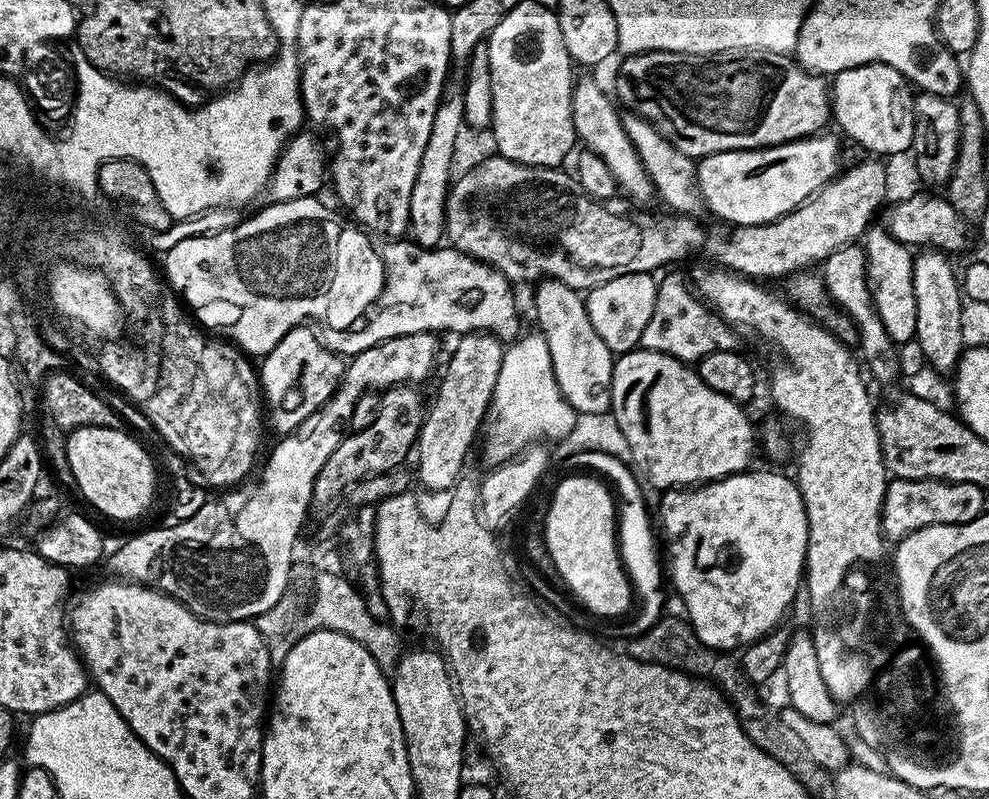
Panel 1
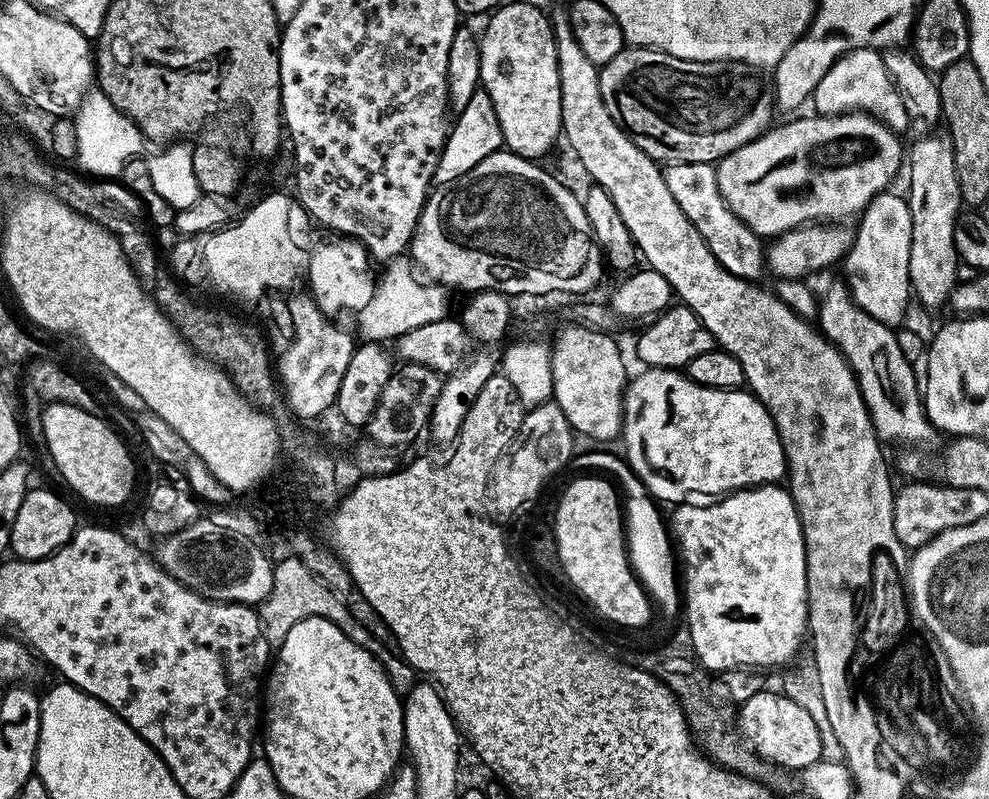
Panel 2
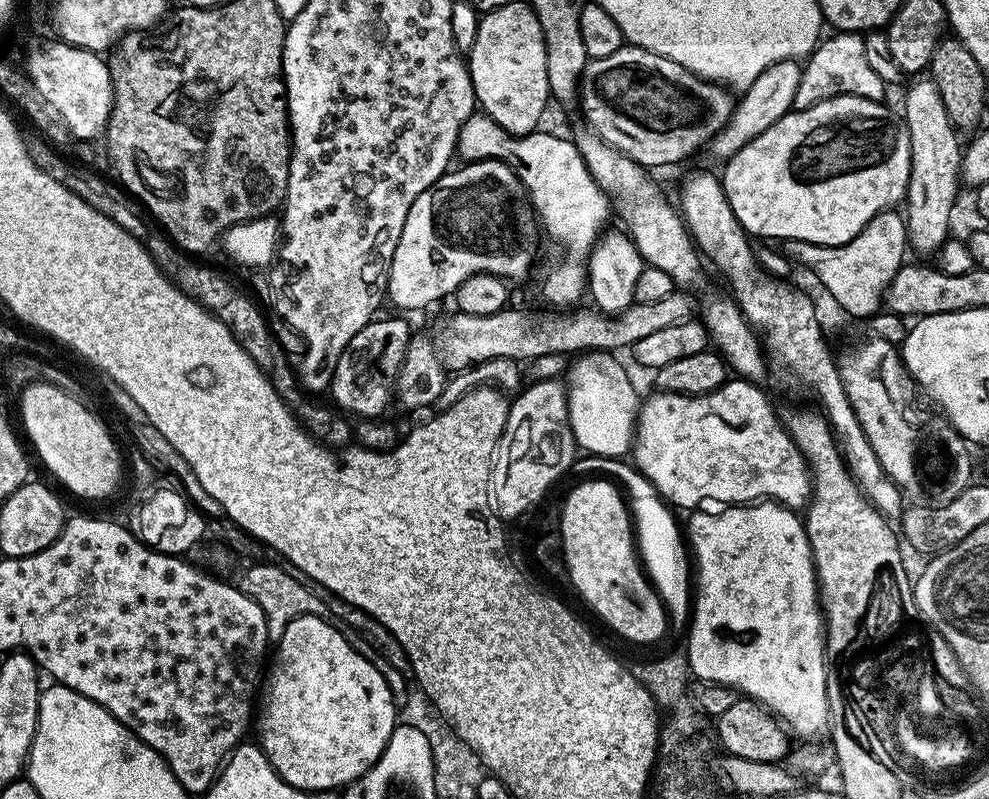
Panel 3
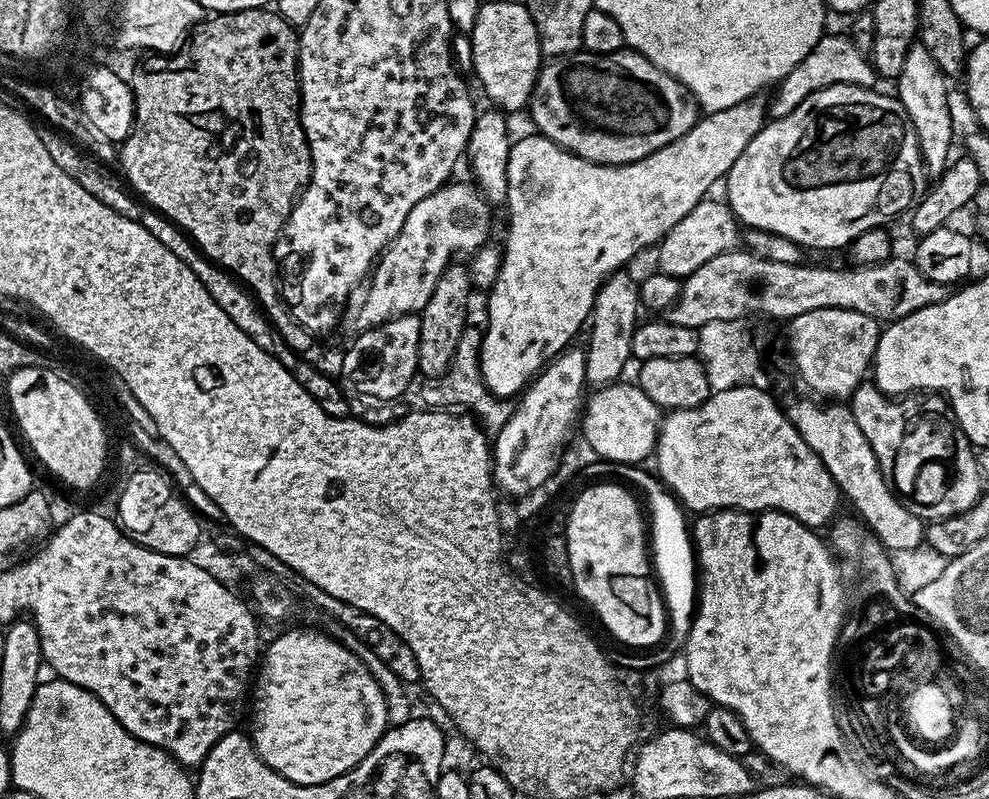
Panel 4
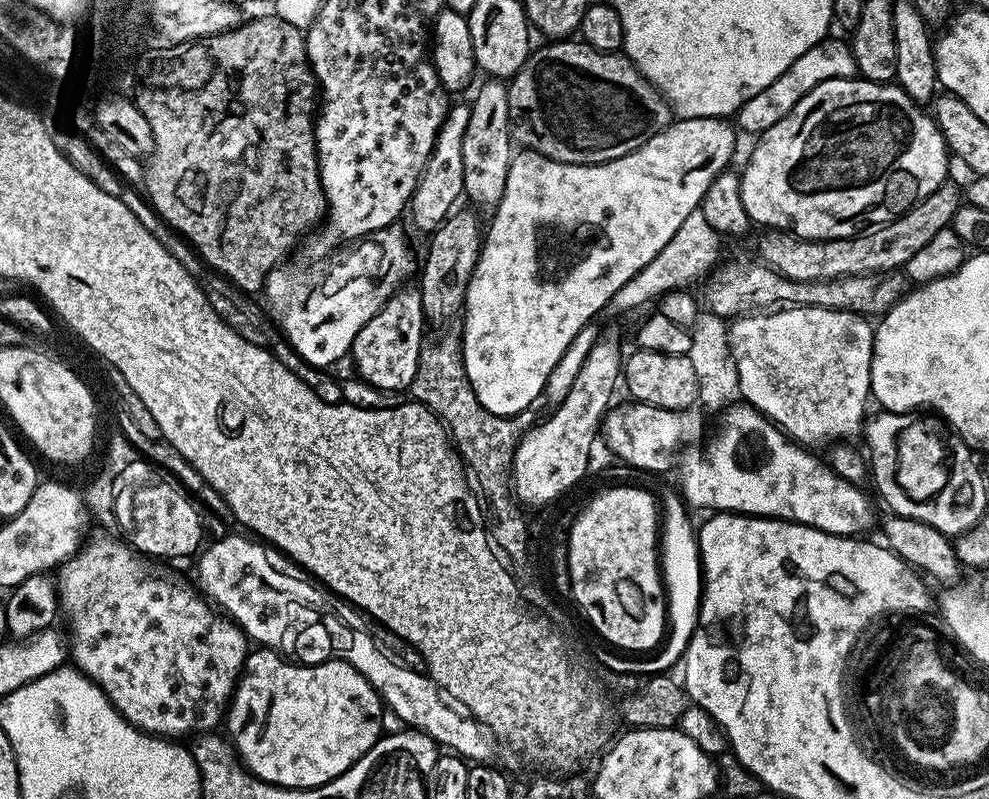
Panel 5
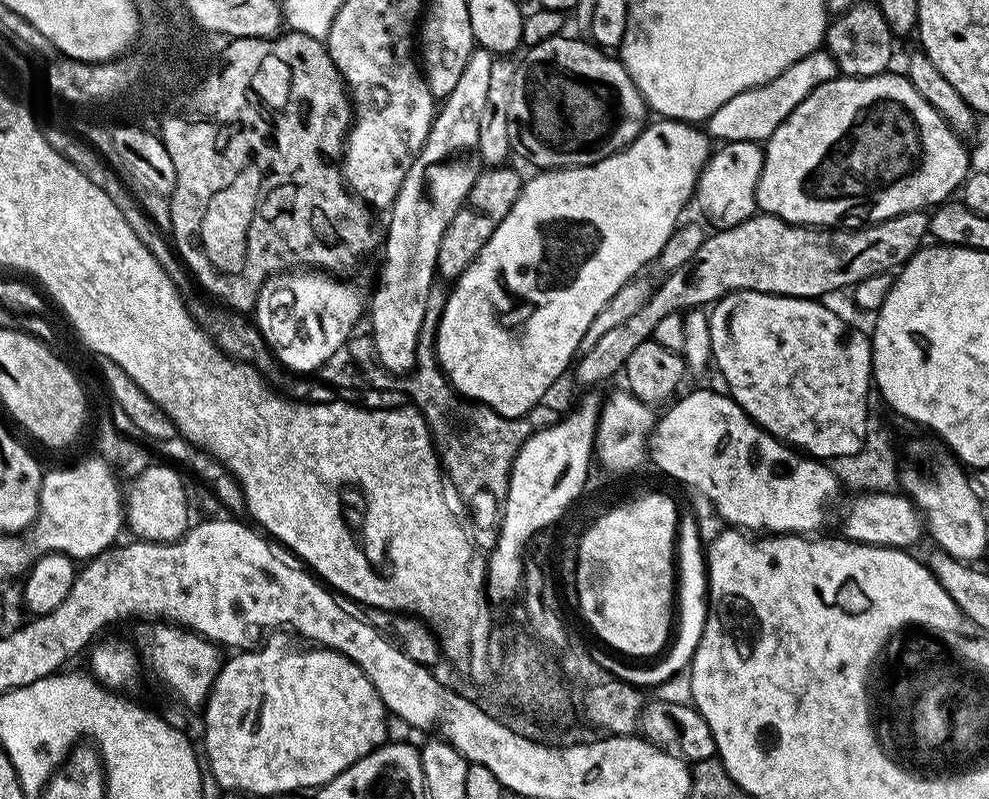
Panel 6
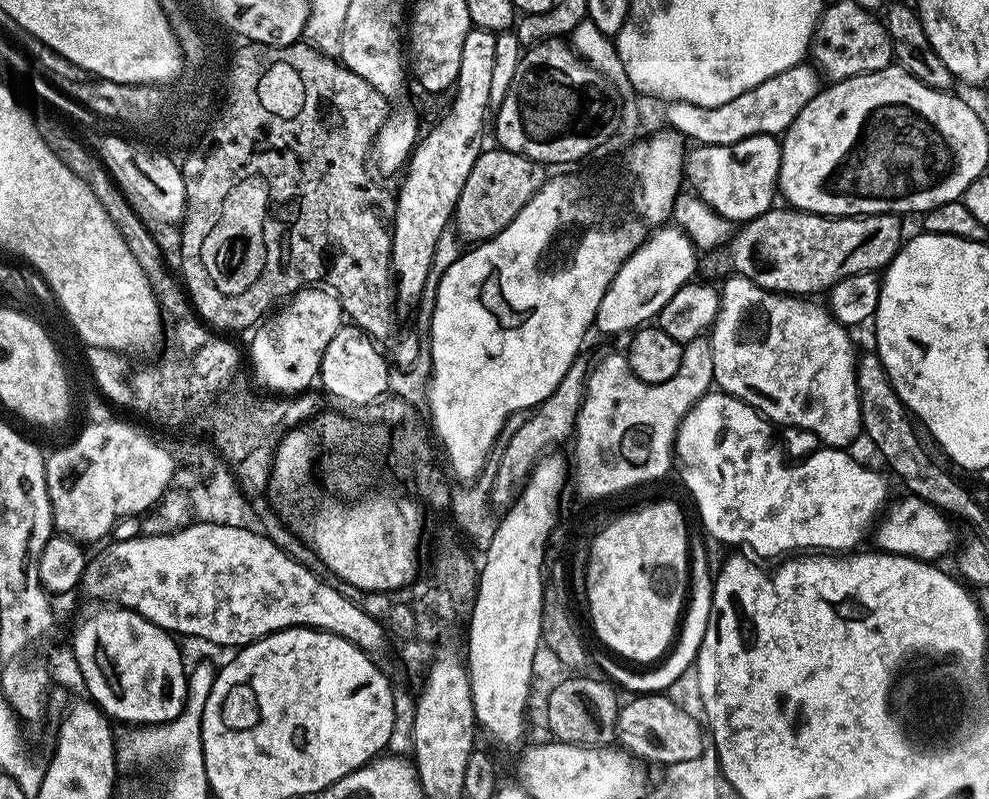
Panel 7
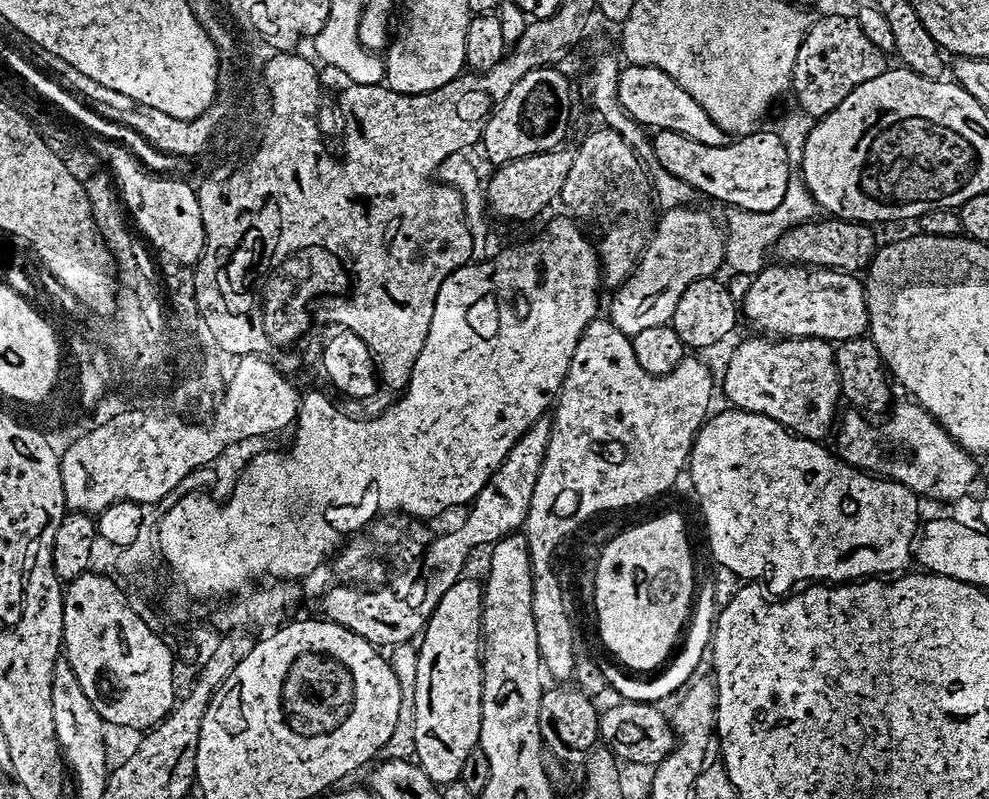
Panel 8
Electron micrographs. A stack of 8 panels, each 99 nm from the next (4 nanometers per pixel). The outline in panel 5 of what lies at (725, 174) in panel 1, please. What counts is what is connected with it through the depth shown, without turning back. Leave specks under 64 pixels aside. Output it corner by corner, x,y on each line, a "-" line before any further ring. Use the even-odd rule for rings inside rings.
863,78
850,80
831,80
822,82
782,118
782,122
774,122
770,130
759,133
756,145
748,156
748,165
740,172
740,193
742,194
742,206
746,206
746,214
753,225
765,224
768,230
779,230
790,232
801,240
837,240
847,236
859,236
861,232
871,229
873,226
887,224
888,221
907,212
920,200
925,200
934,190
938,190
949,179
948,160
950,153
948,143
944,135
940,133
940,127
936,125
935,119
923,112
921,105
903,92
899,84
895,82
877,82

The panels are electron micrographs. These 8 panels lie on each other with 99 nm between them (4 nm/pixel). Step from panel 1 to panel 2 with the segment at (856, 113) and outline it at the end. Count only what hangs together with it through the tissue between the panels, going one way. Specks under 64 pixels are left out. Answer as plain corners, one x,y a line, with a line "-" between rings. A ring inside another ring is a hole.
855,48
839,56
822,74
822,82
810,97
815,111
822,116
842,116
845,112
866,112
881,120
891,132
904,134
910,128
906,106
902,106
902,94
894,86
890,74
886,74
883,55
875,48

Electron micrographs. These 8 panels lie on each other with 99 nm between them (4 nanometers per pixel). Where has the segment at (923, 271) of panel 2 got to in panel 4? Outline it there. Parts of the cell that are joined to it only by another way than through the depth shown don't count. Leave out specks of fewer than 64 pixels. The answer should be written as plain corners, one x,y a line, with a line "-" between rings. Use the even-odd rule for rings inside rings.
915,43
906,54
906,62
902,62
902,74
894,81
894,92
902,102
910,122
914,126
914,134
918,138
920,153
924,159
927,175
939,178
948,167
952,152
952,108
948,105
949,81
944,71
930,58
926,46

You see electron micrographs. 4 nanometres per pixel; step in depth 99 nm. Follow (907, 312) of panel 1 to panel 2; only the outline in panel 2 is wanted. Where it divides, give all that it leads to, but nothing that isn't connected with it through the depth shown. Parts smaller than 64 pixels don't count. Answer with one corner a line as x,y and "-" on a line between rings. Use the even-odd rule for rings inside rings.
893,190
879,192
859,217
860,229
855,229
852,247
842,261
842,269
848,277
846,283
854,302
870,318
889,326
905,323
908,300
912,296
910,282
910,238
912,223
908,201

